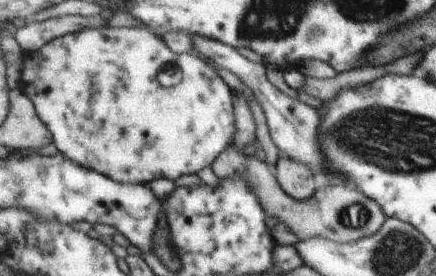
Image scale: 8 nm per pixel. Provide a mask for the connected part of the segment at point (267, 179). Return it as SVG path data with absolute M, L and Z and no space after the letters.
M231 147L221 152L219 159L213 163L213 171L217 177L227 179L231 175L241 177L245 171L249 182L256 187L256 195L263 202L269 216L277 217L278 221L287 226L299 239L319 238L334 242L351 243L375 235L382 228L388 215L377 201L360 192L355 186L345 182L320 188L308 200L294 200L279 185L276 173L269 165L257 157L246 156L241 150Z

